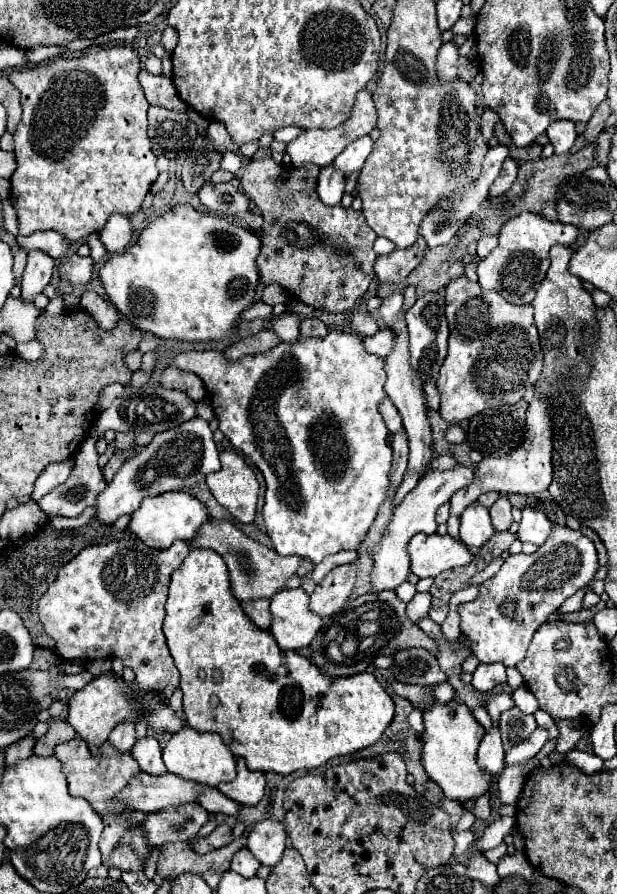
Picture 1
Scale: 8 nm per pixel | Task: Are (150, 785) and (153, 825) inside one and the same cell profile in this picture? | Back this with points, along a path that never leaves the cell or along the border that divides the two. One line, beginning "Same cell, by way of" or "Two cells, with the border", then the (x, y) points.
Two cells, with the border (148, 813), (159, 812), (160, 810), (169, 809), (171, 807), (180, 807), (181, 805), (197, 801)

